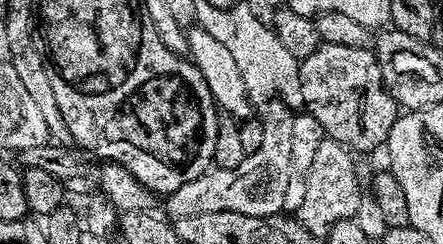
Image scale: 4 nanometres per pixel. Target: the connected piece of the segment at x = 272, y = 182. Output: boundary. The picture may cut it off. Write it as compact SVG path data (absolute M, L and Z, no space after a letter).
M278 98L266 101L262 108L261 119L265 126L265 139L261 141L261 147L255 152L249 152L241 166L233 170L208 170L193 178L193 182L185 182L185 186L173 190L165 200L168 217L213 214L221 210L250 216L278 216L284 211L285 189L289 186L292 173L293 118L296 113Z

